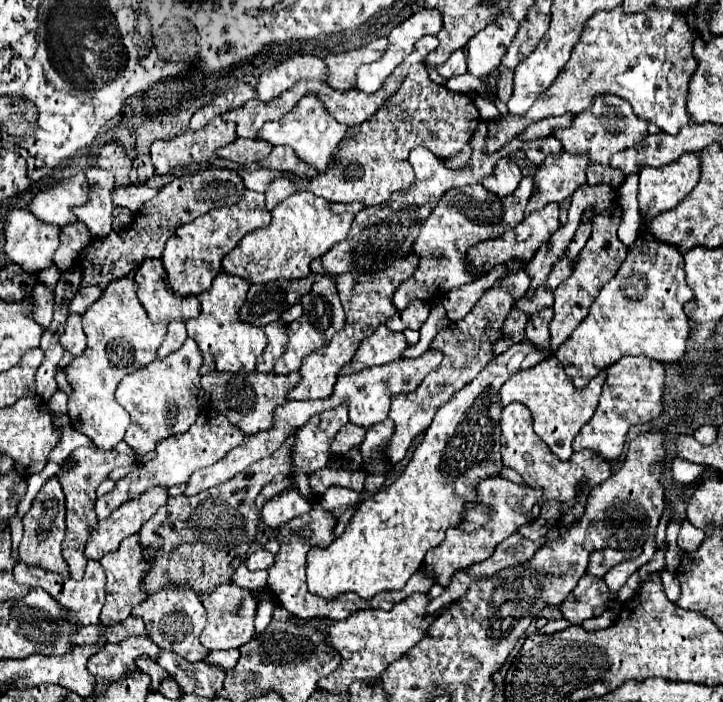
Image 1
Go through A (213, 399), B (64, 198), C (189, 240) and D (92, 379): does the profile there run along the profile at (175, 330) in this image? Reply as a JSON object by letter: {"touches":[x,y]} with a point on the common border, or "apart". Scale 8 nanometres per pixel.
{"A":"apart","B":"apart","C":"apart","D":{"touches":[162,342]}}

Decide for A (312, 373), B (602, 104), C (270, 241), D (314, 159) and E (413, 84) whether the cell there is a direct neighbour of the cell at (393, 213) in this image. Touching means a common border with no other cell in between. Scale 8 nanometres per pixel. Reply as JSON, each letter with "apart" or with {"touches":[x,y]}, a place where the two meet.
{"A":{"touches":[396,260]},"B":{"touches":[565,127]},"C":{"touches":[333,245]},"D":"apart","E":{"touches":[412,169]}}

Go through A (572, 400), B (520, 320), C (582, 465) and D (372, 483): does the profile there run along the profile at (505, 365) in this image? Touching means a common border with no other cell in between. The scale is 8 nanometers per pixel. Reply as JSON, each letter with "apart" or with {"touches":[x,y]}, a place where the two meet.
{"A":{"touches":[513,374]},"B":{"touches":[509,346]},"C":{"touches":[500,436]},"D":{"touches":[374,492]}}

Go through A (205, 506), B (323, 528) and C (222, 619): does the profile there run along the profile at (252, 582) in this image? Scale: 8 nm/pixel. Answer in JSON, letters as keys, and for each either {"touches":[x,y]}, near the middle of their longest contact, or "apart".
{"A":{"touches":[235,571]},"B":{"touches":[267,579]},"C":{"touches":[243,587]}}

